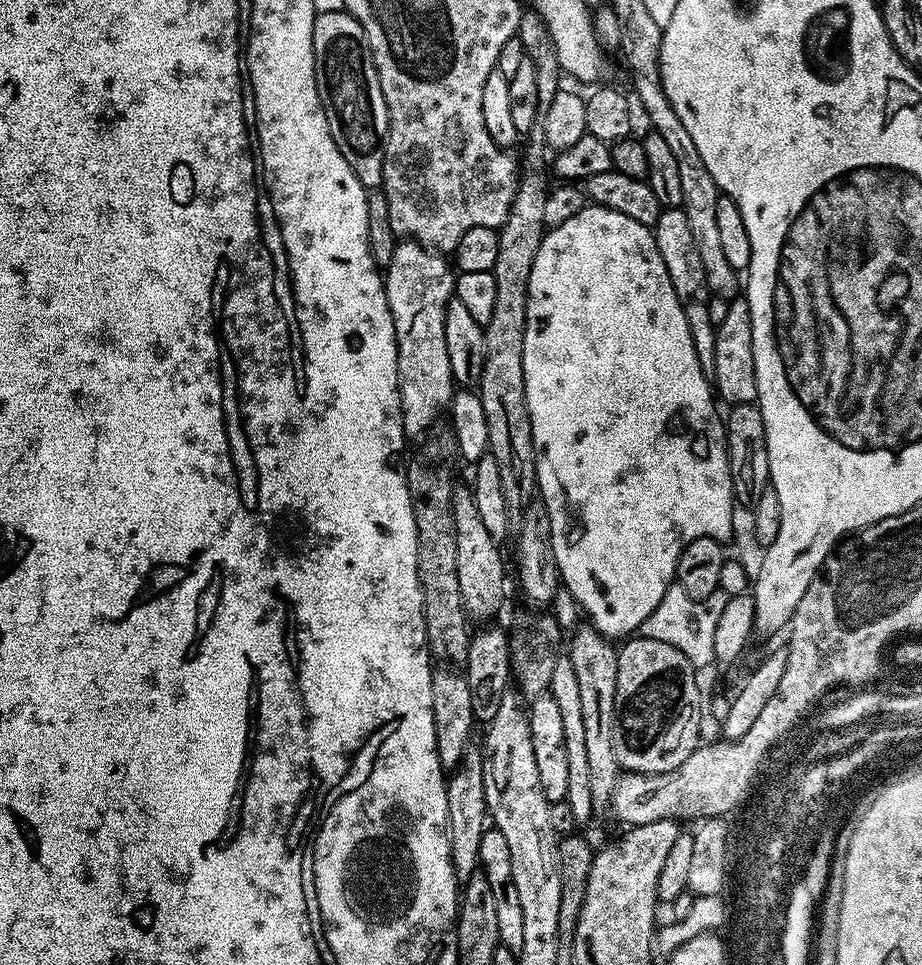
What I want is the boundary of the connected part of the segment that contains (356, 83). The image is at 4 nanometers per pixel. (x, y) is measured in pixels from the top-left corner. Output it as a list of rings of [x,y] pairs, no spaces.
[[[346,10],[322,12],[314,22],[314,66],[316,67],[316,85],[320,91],[320,101],[330,126],[330,134],[342,150],[342,158],[354,170],[358,182],[365,190],[376,190],[384,183],[384,143],[388,137],[388,111],[386,98],[382,98],[382,86],[378,82],[376,67],[372,61],[372,51],[368,45],[362,26]]]

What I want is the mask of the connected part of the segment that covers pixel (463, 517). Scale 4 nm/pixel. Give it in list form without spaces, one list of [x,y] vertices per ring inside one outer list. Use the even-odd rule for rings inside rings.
[[[458,486],[454,490],[452,509],[458,538],[458,588],[462,590],[464,611],[473,621],[488,622],[504,600],[504,556],[500,553],[501,545],[486,531],[486,525],[478,514],[478,506],[474,506],[471,487]]]

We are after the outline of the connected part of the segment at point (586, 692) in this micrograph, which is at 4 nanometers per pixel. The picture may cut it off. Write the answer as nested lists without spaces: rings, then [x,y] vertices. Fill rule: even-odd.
[[[581,626],[571,633],[572,641],[567,641],[566,654],[574,665],[574,675],[578,681],[580,705],[582,706],[582,723],[585,727],[586,755],[590,769],[590,795],[594,797],[594,809],[607,809],[612,803],[614,786],[620,781],[622,769],[614,754],[614,730],[616,729],[616,707],[614,694],[618,690],[618,651],[617,645],[599,630],[591,626]]]

